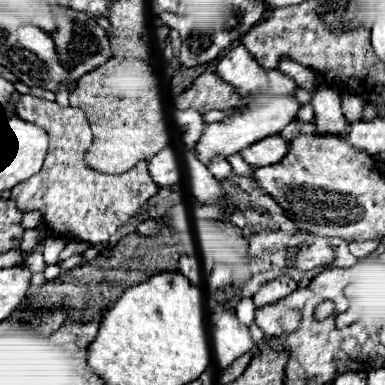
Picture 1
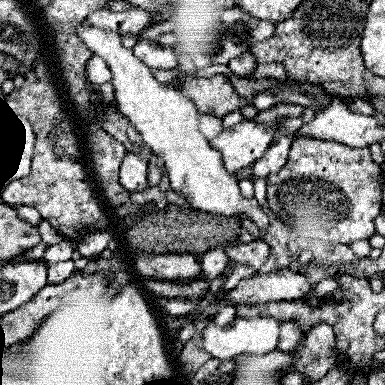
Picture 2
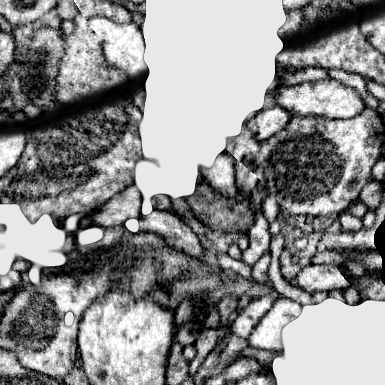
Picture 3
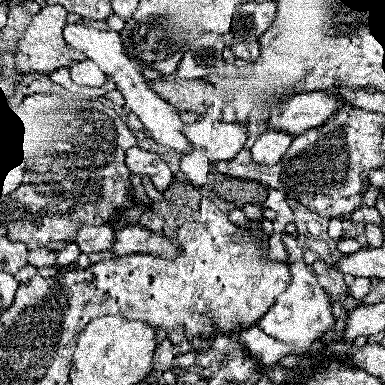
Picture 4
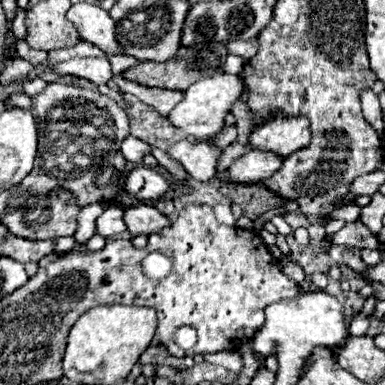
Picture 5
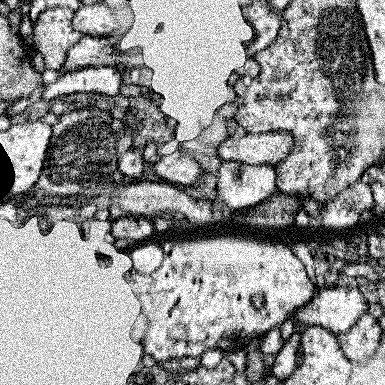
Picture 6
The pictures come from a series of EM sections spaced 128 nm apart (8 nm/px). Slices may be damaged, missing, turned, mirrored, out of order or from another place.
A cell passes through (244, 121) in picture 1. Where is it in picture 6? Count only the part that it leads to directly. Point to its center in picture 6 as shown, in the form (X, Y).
(178, 168)

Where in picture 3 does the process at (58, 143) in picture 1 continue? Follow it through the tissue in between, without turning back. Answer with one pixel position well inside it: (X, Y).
(78, 159)

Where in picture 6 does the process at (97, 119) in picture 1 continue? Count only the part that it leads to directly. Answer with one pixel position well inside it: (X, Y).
(54, 35)

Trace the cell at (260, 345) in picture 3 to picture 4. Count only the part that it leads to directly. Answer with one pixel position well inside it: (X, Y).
(304, 314)

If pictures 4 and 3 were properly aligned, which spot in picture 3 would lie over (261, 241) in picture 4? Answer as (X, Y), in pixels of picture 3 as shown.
(256, 265)

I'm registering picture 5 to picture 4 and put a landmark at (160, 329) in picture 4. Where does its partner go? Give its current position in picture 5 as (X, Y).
(168, 311)

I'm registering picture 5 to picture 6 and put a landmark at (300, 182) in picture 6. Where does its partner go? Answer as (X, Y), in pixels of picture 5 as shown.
(298, 170)

